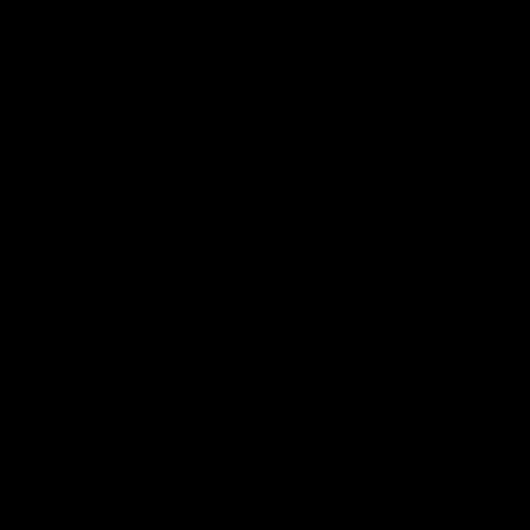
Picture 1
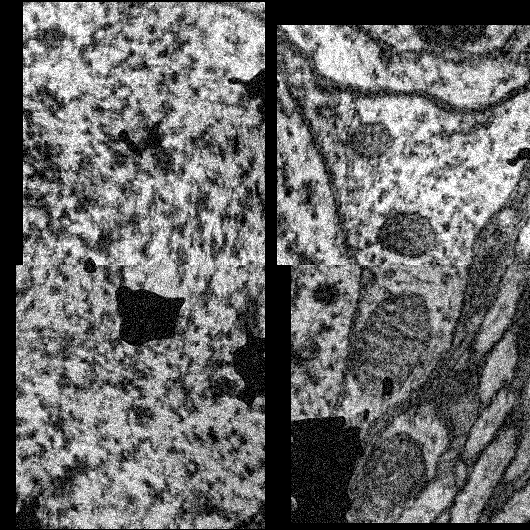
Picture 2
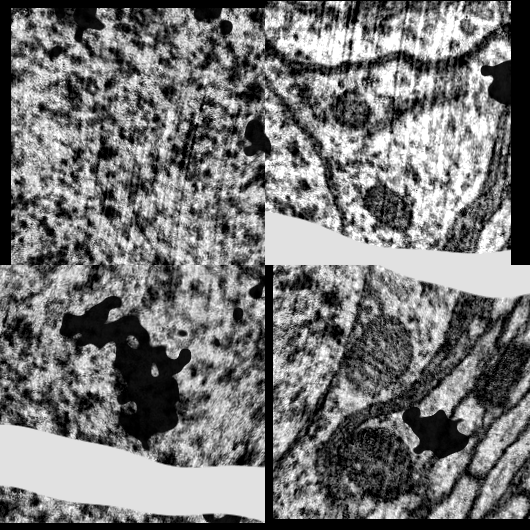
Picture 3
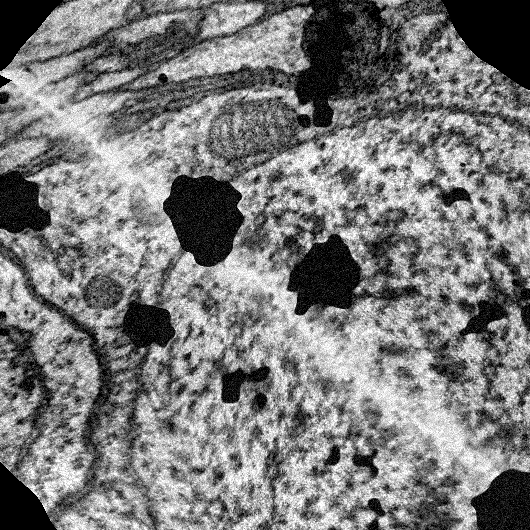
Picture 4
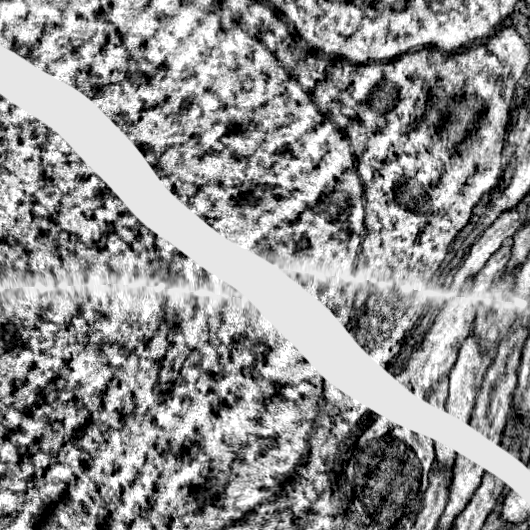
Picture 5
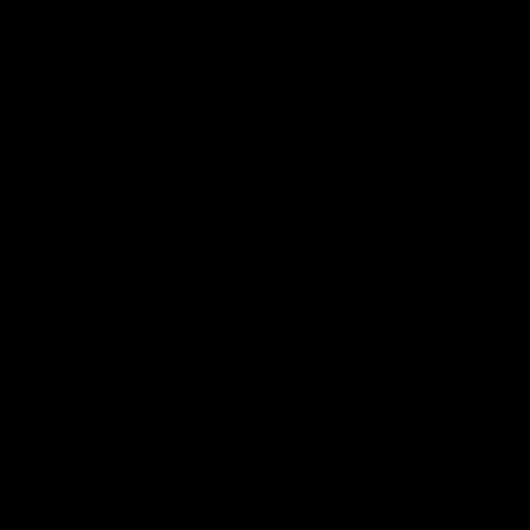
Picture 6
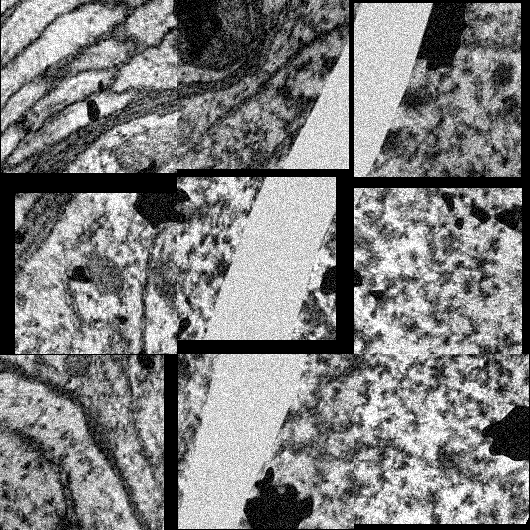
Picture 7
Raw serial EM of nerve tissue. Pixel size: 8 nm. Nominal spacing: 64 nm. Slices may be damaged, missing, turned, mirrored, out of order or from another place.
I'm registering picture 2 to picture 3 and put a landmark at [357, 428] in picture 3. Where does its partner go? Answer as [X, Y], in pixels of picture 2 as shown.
[375, 439]

